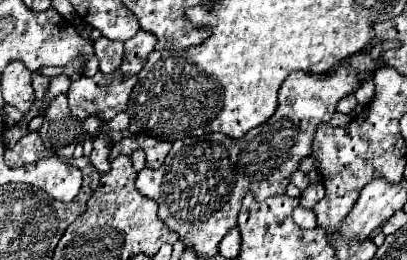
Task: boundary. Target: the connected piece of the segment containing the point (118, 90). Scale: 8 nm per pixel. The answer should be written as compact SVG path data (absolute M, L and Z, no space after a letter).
M100 71L94 77L82 75L78 81L72 81L68 91L70 111L80 121L88 119L90 115L110 121L120 111L126 111L130 91L138 83L138 77L124 77L122 71L114 75L102 75Z

